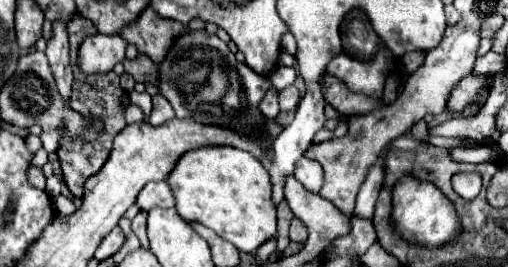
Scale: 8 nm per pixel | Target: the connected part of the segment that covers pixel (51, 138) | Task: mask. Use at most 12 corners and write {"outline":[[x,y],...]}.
{"outline":[[64,123],[56,131],[42,133],[42,147],[48,153],[58,151],[64,137]]}

